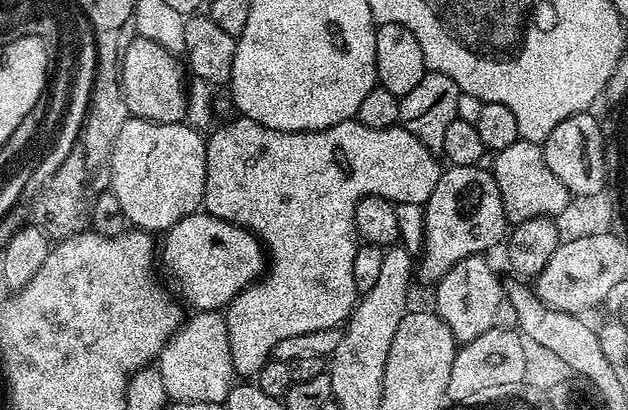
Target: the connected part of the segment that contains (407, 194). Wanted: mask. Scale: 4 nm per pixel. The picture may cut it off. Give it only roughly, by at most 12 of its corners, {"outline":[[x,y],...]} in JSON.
{"outline":[[397,125],[206,142],[203,210],[266,274],[226,308],[236,375],[358,302],[354,213],[427,204],[439,158]]}

